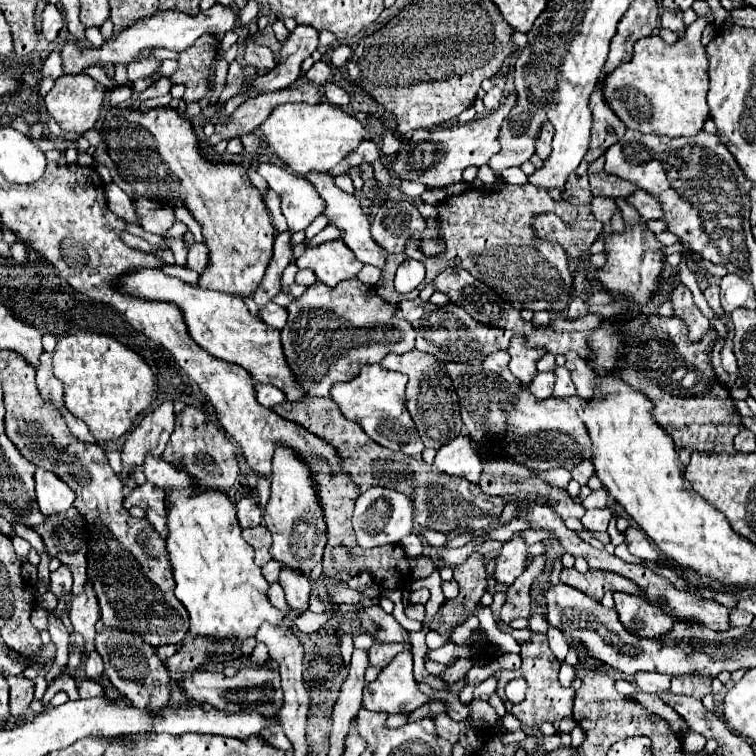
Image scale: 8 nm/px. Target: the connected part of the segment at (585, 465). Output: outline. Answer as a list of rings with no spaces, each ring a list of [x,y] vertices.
[[[583,459],[579,465],[575,465],[571,469],[571,477],[579,483],[579,485],[587,485],[587,481],[593,475],[593,463],[589,459]]]

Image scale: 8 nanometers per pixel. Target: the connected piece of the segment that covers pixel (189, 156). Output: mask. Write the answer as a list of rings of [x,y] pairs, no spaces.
[[[159,107],[149,111],[147,115],[143,115],[141,111],[131,111],[125,117],[107,115],[107,121],[103,123],[103,137],[105,143],[109,145],[111,159],[119,167],[121,177],[139,195],[155,201],[161,199],[163,203],[167,201],[173,207],[185,205],[203,227],[203,237],[207,239],[207,249],[209,249],[209,267],[201,273],[199,287],[227,291],[227,293],[241,293],[241,295],[253,293],[265,275],[267,263],[271,261],[275,227],[271,225],[271,217],[261,199],[261,193],[245,179],[247,167],[207,161],[197,145],[191,123],[185,117],[181,117],[175,109]]]

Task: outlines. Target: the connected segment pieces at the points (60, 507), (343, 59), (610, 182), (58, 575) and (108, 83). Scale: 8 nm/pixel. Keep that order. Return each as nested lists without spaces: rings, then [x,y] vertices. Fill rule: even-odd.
[[[37,469],[35,471],[35,493],[37,493],[37,503],[43,515],[53,515],[53,513],[63,513],[67,511],[73,501],[75,493],[53,473]]]
[[[347,45],[339,46],[332,52],[331,64],[335,68],[340,69],[349,61],[349,59],[351,59],[352,54],[353,51],[349,46]]]
[[[601,156],[589,165],[588,178],[593,195],[603,194],[616,199],[631,195],[631,193],[635,193],[639,189],[639,187],[635,187],[634,184],[627,180],[614,175],[607,175],[604,170],[604,163],[604,156]]]
[[[61,565],[61,569],[53,571],[51,573],[51,583],[49,583],[49,591],[61,601],[63,595],[69,595],[71,593],[71,585],[73,585],[73,579],[71,579],[71,571]]]
[[[97,65],[90,66],[84,70],[84,73],[104,85],[109,91],[116,87],[114,82],[107,76],[105,70],[102,67],[99,67]]]

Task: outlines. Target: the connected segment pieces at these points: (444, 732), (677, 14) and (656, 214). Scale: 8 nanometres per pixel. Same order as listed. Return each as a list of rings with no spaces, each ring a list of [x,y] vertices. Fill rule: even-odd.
[[[445,711],[437,713],[433,717],[433,723],[435,723],[435,731],[437,731],[439,737],[447,739],[449,743],[457,743],[459,741],[459,723],[455,723]]]
[[[663,7],[663,11],[661,11],[661,27],[671,29],[671,31],[679,31],[683,35],[685,33],[685,25],[683,25],[681,11],[675,9],[675,7],[673,9]]]
[[[637,191],[635,195],[627,197],[629,203],[635,205],[635,209],[639,211],[639,215],[643,219],[663,219],[663,207],[659,207],[659,199],[655,199],[653,195],[647,195],[647,191]]]

